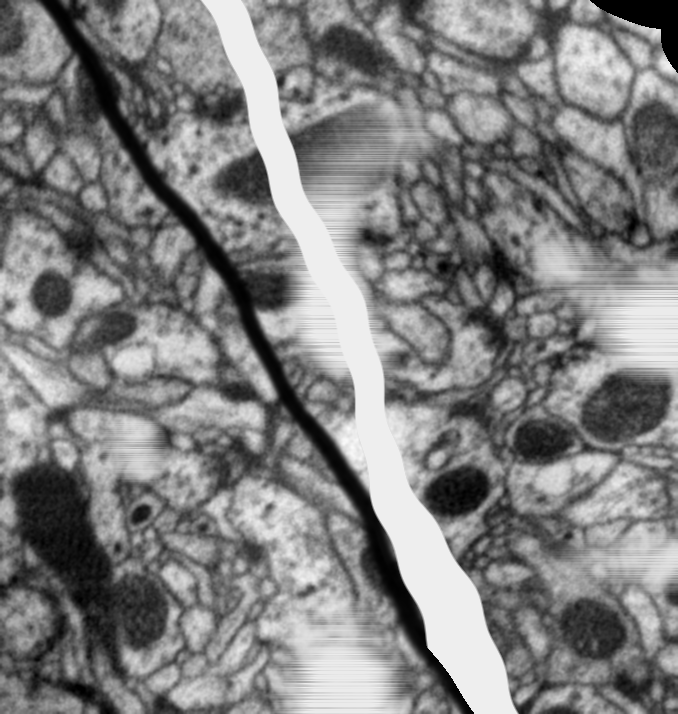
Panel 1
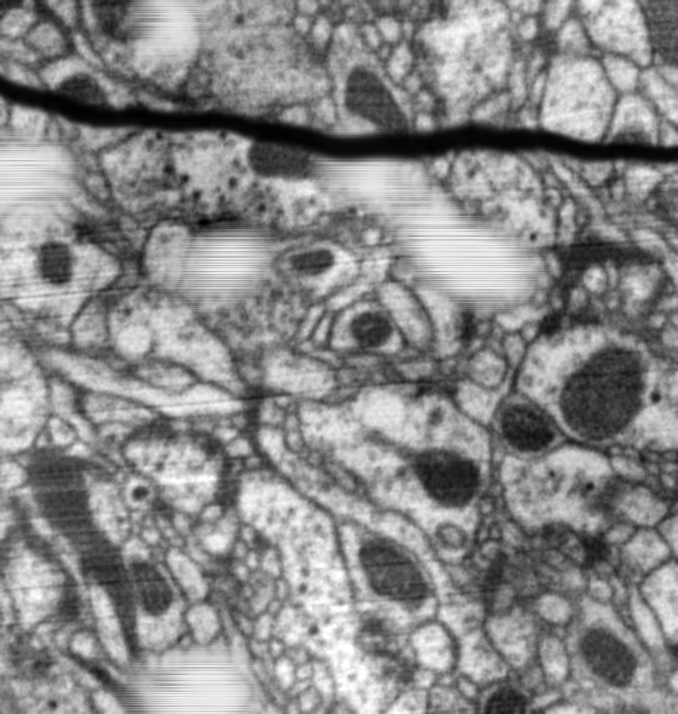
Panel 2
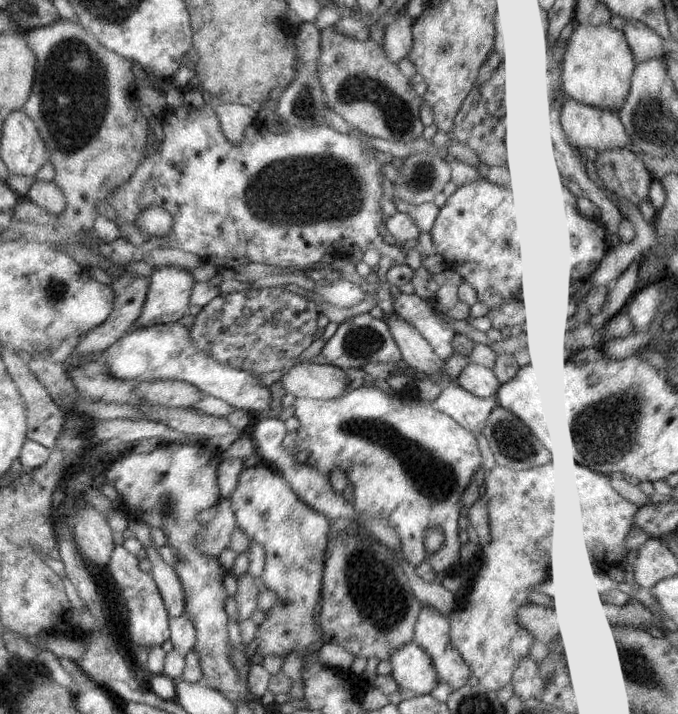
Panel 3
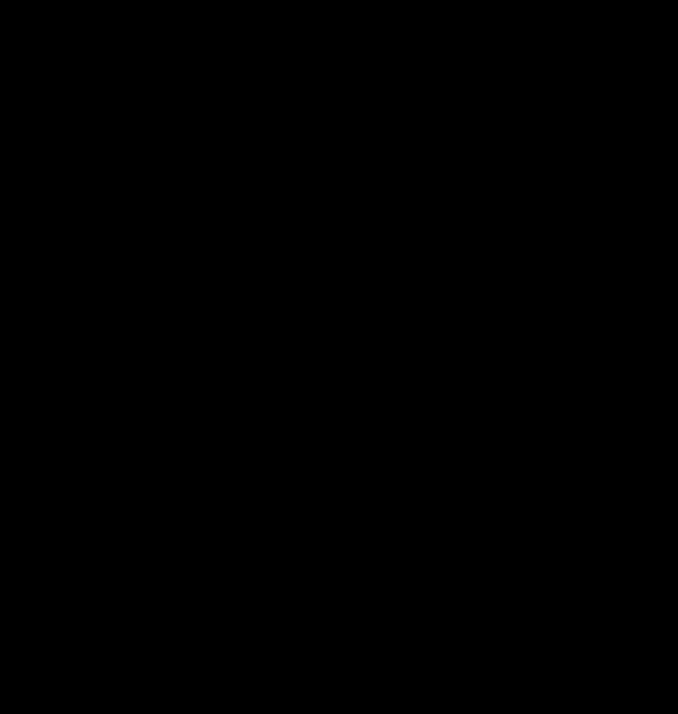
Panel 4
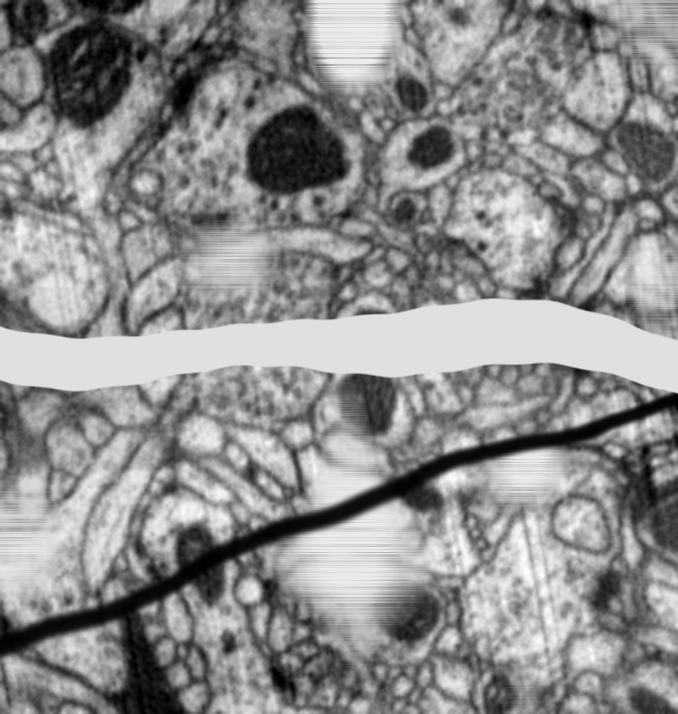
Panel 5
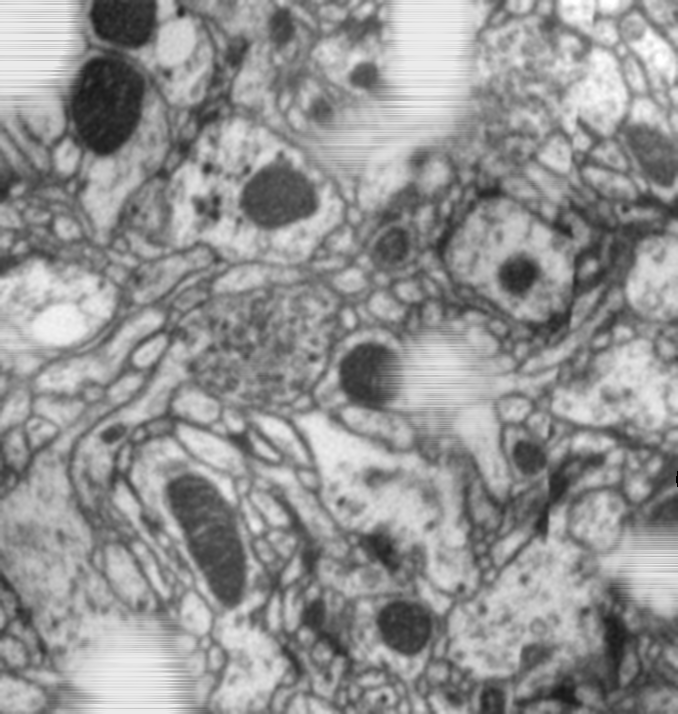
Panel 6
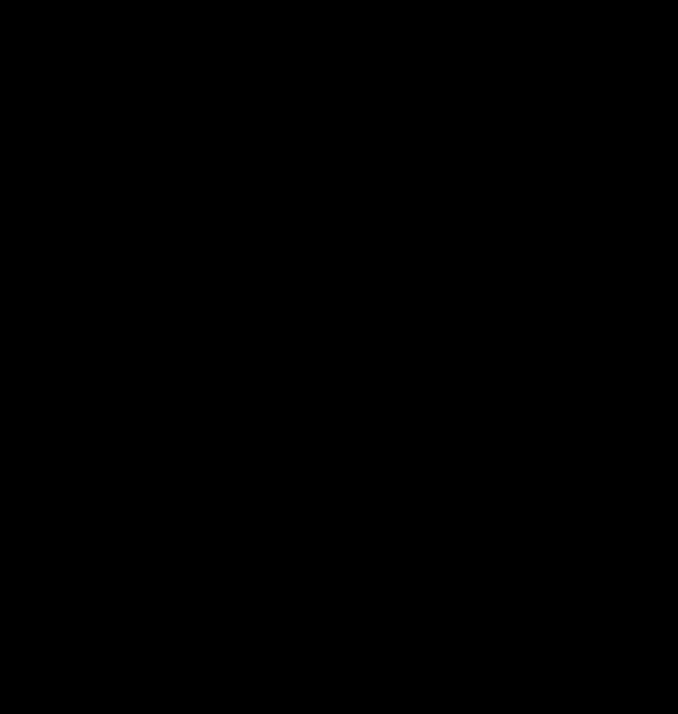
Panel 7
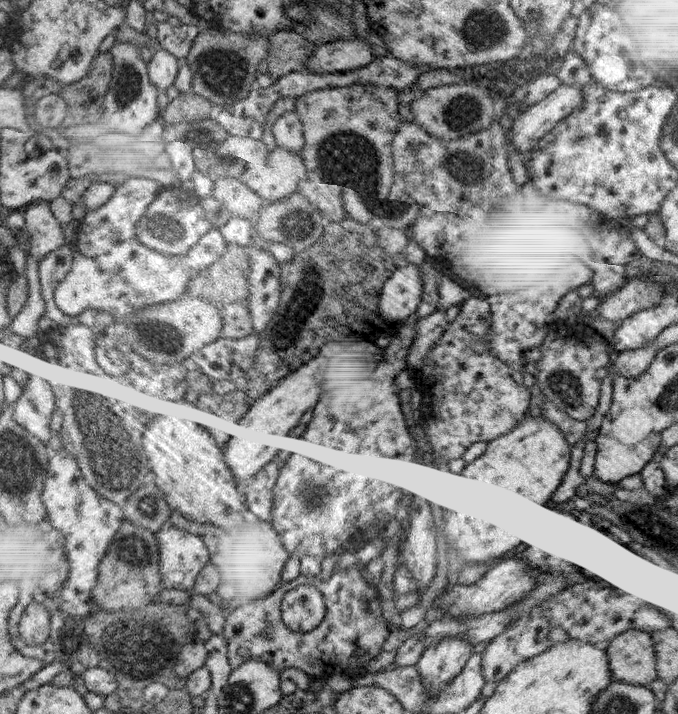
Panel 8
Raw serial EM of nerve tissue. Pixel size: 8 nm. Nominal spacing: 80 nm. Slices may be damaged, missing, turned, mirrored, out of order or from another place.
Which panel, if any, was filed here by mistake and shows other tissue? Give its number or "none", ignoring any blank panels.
8

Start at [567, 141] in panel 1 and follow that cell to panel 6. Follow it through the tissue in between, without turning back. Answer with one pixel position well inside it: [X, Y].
[561, 156]

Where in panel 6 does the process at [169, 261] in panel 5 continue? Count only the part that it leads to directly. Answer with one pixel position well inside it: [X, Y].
[68, 376]

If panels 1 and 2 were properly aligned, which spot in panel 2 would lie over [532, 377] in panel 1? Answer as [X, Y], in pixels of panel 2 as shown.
[506, 348]

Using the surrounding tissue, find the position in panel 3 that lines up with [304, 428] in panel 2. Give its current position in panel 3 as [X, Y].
[302, 423]

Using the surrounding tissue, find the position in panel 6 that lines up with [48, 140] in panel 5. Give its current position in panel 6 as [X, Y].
[70, 179]

